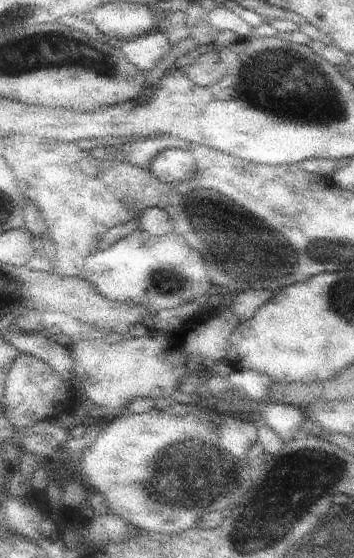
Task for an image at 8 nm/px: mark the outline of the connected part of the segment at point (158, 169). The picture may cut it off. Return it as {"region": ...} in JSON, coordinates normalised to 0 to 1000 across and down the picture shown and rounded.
{"region":[[[472,263],[438,278],[418,303],[438,323],[506,330],[554,314],[554,290],[531,269]]]}

